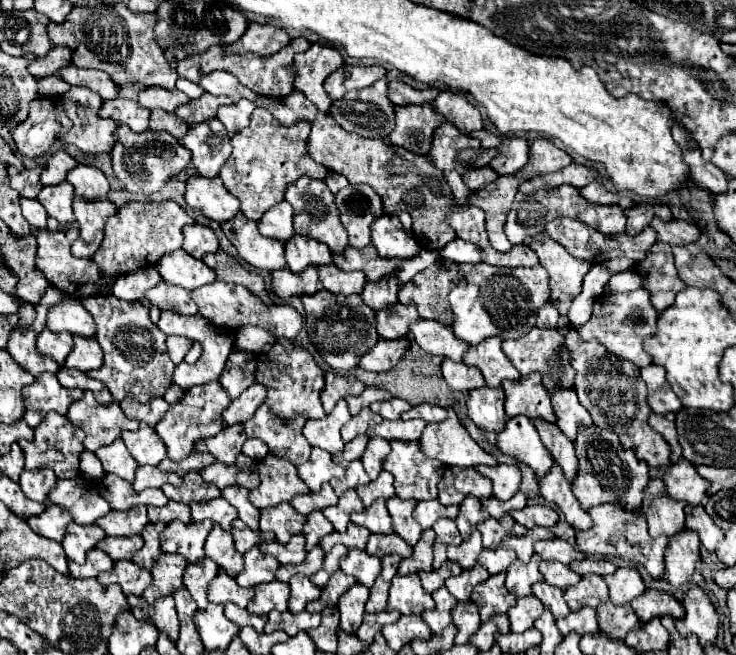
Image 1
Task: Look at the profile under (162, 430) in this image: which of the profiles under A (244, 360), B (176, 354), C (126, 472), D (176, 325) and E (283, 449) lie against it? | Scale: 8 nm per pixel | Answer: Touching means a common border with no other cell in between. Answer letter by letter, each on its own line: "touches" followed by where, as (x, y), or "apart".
A: touches (224, 389)
B: apart
C: apart
D: touches (201, 384)
E: apart

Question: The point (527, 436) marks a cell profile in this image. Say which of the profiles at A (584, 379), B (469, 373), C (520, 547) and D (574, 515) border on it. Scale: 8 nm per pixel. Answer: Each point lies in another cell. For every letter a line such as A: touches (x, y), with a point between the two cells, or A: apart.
A: apart
B: apart
C: apart
D: touches (547, 472)

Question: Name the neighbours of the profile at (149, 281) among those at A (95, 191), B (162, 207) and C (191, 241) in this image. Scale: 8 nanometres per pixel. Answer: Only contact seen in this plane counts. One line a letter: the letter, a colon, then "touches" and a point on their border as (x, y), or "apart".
A: apart
B: touches (135, 270)
C: apart

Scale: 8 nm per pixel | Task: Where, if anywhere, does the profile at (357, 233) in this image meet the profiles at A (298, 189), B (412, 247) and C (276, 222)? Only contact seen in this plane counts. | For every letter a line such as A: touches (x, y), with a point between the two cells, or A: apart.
A: touches (340, 220)
B: touches (370, 226)
C: apart

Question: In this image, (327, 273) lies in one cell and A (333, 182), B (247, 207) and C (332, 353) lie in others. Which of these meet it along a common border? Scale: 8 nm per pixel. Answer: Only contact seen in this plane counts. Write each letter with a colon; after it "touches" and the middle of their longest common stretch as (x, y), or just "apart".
A: apart
B: apart
C: touches (338, 294)

